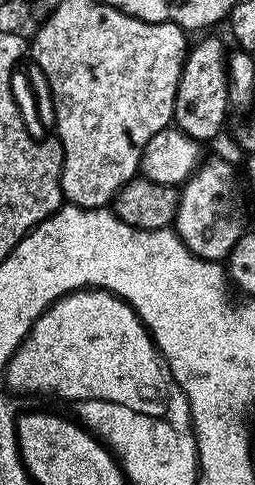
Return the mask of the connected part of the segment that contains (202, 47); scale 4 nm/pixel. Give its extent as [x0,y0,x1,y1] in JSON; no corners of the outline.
[173,37,229,143]

